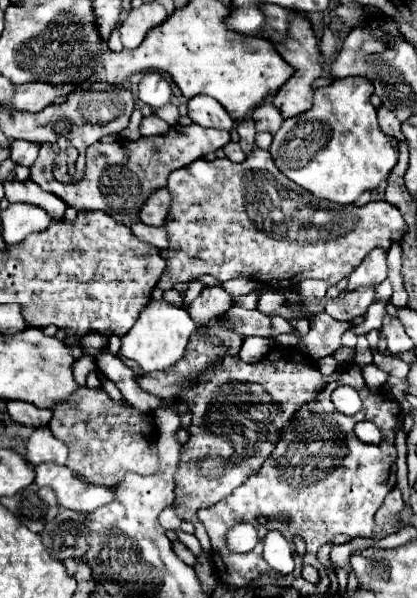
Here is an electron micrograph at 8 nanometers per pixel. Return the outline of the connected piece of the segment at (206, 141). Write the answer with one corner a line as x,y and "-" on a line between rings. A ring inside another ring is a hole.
196,123
190,127
174,125
168,133
158,137
140,137
138,141
114,141
114,143
94,143
86,151
86,173
78,183
58,183
52,177
52,161
56,153
56,145
46,143
40,145
40,155
36,163
30,167
30,179
38,183
44,191
60,197
68,207
76,207
82,211
104,211
116,223
132,227
140,221
140,209
148,201
148,197
166,187
166,179
172,171
190,165
196,159
202,159
208,151
222,149
230,141
228,131
206,129

